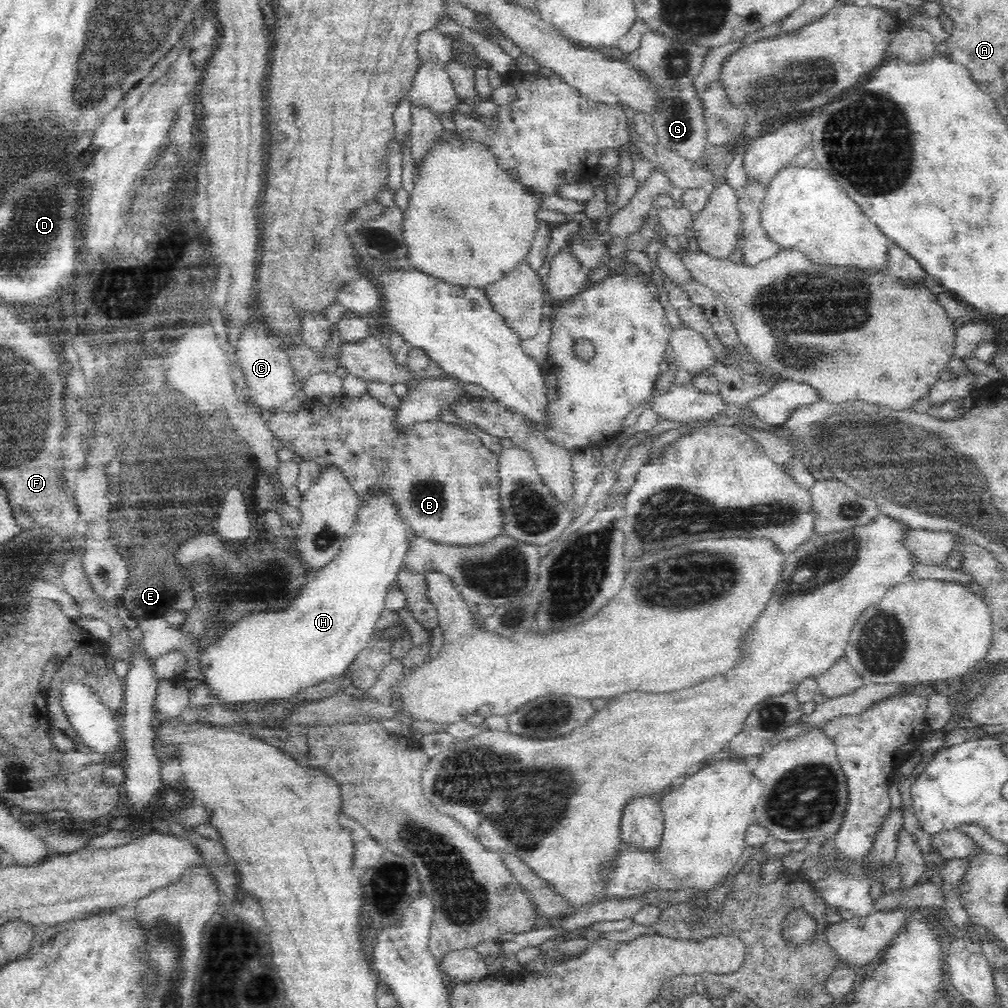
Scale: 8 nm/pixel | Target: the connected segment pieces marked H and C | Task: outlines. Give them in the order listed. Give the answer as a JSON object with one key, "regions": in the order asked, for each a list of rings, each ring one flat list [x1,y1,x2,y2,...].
{"regions":[[[380,496,359,502,355,525,350,528,337,557,313,574,286,608,240,618,232,628,222,630,214,642,198,650,198,666,204,675,201,682,205,682,222,702,246,704,256,700,290,698,308,686,342,677,375,633,374,626,385,609,387,592,396,584,397,576,404,568,409,538,410,530,390,498]],[[251,324,241,331,232,350,228,350,230,362,240,376,241,382,250,389,251,402,262,409,278,409,304,388,304,382,296,382,295,370,290,364,288,352,276,349,266,334,266,329]]]}

